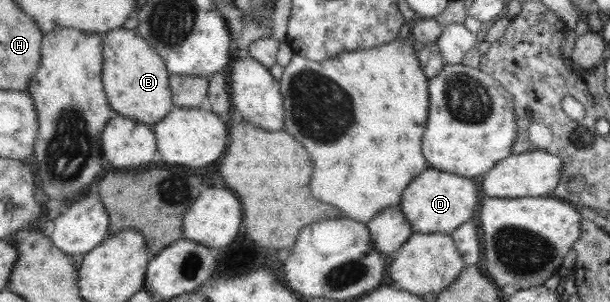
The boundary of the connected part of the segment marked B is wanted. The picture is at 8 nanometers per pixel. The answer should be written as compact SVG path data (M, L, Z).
M113 28L102 37L102 79L109 105L117 114L153 126L174 107L164 59L139 36L137 29Z

